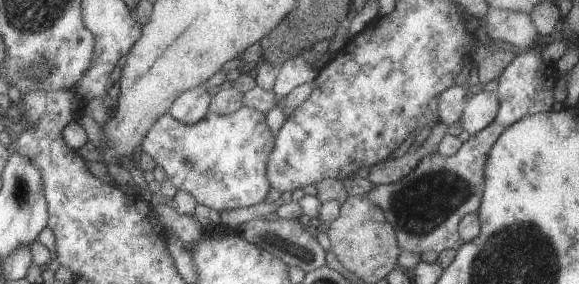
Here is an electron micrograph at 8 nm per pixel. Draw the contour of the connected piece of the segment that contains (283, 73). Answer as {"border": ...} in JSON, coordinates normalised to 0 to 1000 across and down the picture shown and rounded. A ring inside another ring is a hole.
{"border":[[[525,197],[497,204],[478,254],[477,292],[470,320],[489,363],[494,338],[497,338],[508,310],[527,292],[541,292],[547,275],[547,261],[547,246],[528,218]]]}

